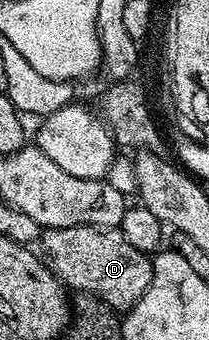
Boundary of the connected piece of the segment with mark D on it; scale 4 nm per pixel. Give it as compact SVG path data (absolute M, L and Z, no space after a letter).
M100 226L45 228L39 239L40 246L40 253L49 269L70 291L95 296L112 310L128 311L151 284L153 258L127 244L127 236L123 236L120 229Z

